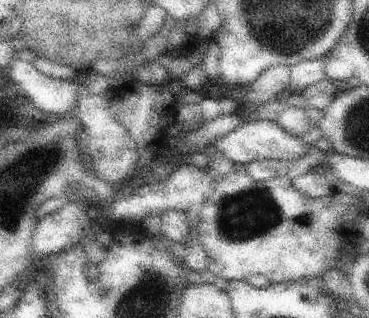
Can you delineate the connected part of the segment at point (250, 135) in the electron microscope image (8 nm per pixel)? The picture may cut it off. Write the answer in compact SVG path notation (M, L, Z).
M250 121L250 123L246 123L246 125L238 127L238 129L234 129L226 137L218 139L210 147L214 147L214 151L228 157L234 165L240 163L244 167L254 163L254 161L288 161L288 163L292 163L292 161L300 159L308 151L308 145L304 143L304 139L288 135L278 125L278 121Z

